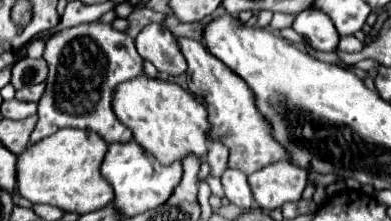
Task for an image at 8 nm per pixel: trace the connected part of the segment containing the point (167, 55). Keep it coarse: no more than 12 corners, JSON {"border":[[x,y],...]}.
{"border":[[161,24],[145,26],[137,52],[161,74],[179,76],[187,62]]}

